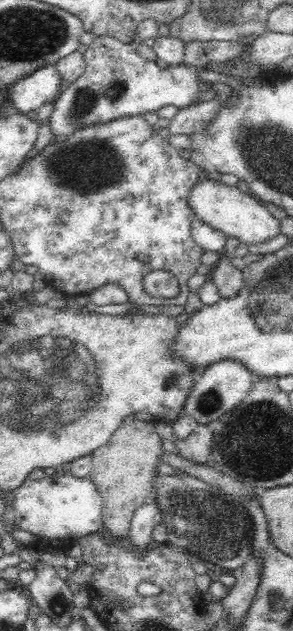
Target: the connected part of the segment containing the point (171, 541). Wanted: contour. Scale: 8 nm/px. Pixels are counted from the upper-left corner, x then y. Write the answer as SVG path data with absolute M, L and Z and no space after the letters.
M158 475L154 479L157 506L163 512L162 522L167 529L168 545L185 550L197 561L218 571L242 567L252 555L254 525L249 507L226 495L203 480L185 476Z

